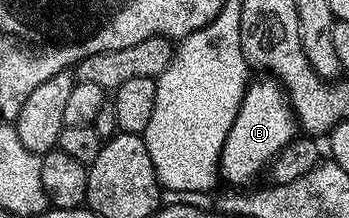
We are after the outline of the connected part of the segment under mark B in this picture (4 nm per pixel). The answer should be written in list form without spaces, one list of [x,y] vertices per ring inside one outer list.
[[[253,82],[245,90],[244,99],[234,117],[234,125],[230,125],[230,133],[222,145],[219,178],[223,182],[225,179],[228,182],[225,184],[233,188],[247,188],[259,175],[263,176],[271,166],[272,159],[282,153],[297,134],[298,124],[292,114],[288,96],[279,82],[271,82]]]

